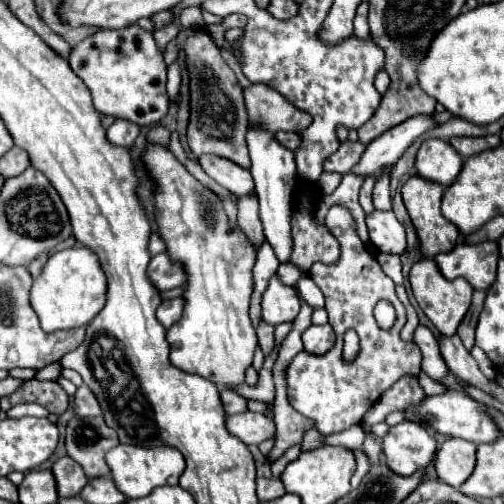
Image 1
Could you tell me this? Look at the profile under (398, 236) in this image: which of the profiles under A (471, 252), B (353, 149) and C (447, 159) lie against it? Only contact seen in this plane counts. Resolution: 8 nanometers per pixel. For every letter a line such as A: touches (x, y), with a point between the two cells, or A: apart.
A: apart
B: apart
C: apart

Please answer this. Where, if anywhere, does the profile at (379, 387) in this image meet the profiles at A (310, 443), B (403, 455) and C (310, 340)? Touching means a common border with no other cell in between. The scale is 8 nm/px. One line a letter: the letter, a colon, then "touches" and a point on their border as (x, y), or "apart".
A: touches (316, 430)
B: apart
C: touches (330, 348)

